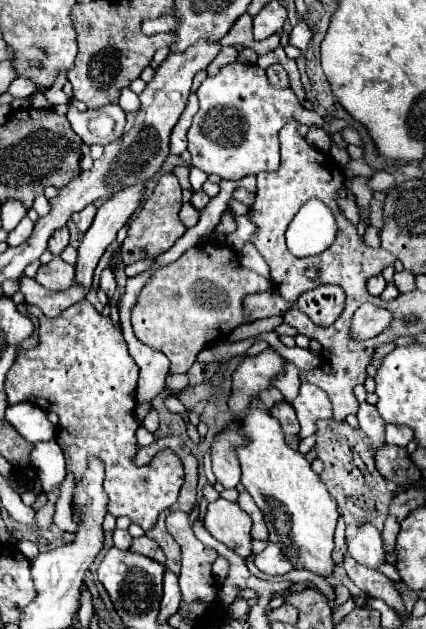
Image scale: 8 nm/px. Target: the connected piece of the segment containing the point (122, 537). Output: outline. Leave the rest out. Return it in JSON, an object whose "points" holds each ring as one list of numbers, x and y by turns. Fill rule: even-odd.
{"points":[[115,530,113,532,113,542,115,542,115,546,119,548,119,550,125,550,125,548,129,548,129,544,131,544,131,534,129,534,129,530]]}

